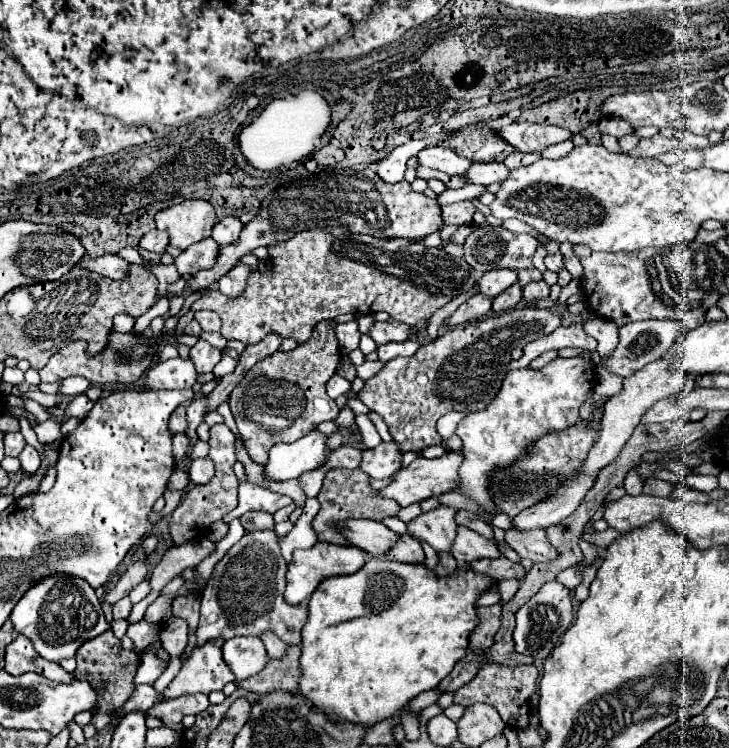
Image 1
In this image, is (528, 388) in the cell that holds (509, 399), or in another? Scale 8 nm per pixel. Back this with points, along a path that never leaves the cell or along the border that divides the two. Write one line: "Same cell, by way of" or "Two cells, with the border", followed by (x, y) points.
Same cell, by way of (517, 391)

